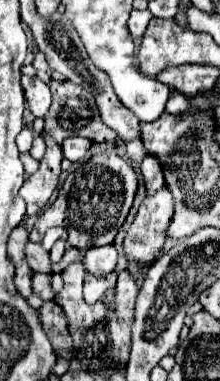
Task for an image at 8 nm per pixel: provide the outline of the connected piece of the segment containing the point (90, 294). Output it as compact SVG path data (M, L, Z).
M111 272L111 274L109 274L107 278L103 278L103 280L99 280L99 278L95 278L95 276L85 276L85 292L83 292L85 302L87 302L87 304L95 304L95 302L103 296L103 292L105 292L107 288L115 286L115 282L117 282L117 274L115 274L115 272Z

